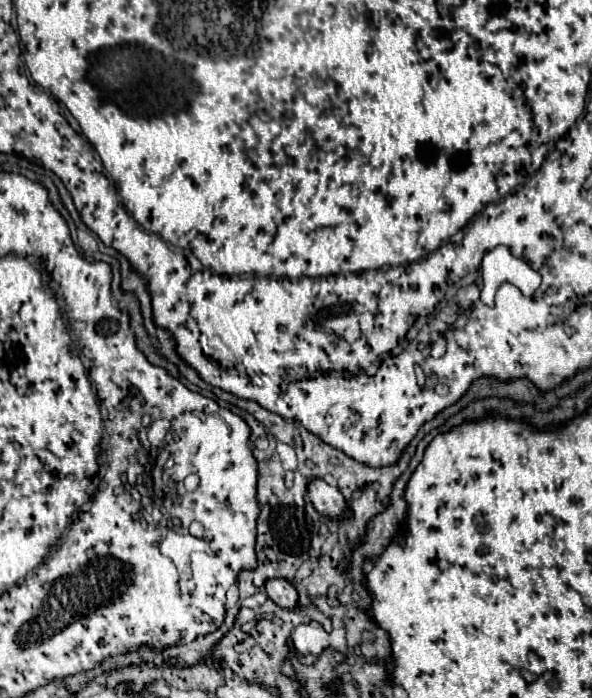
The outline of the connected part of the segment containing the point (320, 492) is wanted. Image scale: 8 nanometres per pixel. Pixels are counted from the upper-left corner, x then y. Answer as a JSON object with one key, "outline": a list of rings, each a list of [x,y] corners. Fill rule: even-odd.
{"outline":[[[310,479],[306,495],[322,515],[342,517],[342,515],[350,513],[338,487],[328,485],[324,479]]]}

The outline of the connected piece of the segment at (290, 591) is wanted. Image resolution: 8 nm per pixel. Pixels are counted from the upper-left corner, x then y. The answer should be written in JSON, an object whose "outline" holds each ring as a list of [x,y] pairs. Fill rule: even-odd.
{"outline":[[[274,577],[274,579],[268,579],[266,581],[266,593],[268,597],[280,605],[280,607],[286,607],[286,609],[292,609],[298,601],[298,593],[296,589],[282,577]]]}

